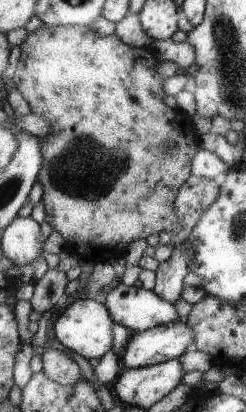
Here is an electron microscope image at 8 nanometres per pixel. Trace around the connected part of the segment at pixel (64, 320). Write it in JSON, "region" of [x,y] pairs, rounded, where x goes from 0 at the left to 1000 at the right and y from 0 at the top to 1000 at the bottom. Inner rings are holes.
{"region":[[[382,723],[309,728],[301,738],[272,743],[224,779],[224,816],[232,825],[276,850],[309,854],[354,874],[398,869],[402,874],[447,854],[463,835],[459,767],[427,735],[398,733]]]}

